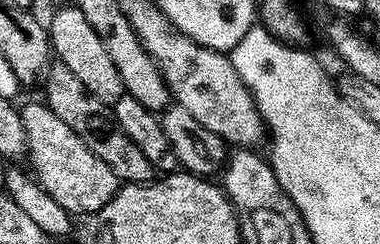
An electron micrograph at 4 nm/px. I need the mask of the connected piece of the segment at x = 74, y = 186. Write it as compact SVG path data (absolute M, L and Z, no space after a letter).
M38 102L38 104L29 104L26 108L20 109L23 130L25 131L25 147L27 149L27 160L33 163L31 167L32 175L37 183L42 184L70 214L77 212L100 213L110 198L116 194L119 181L114 172L83 142L83 138L59 114L52 112L48 104Z

